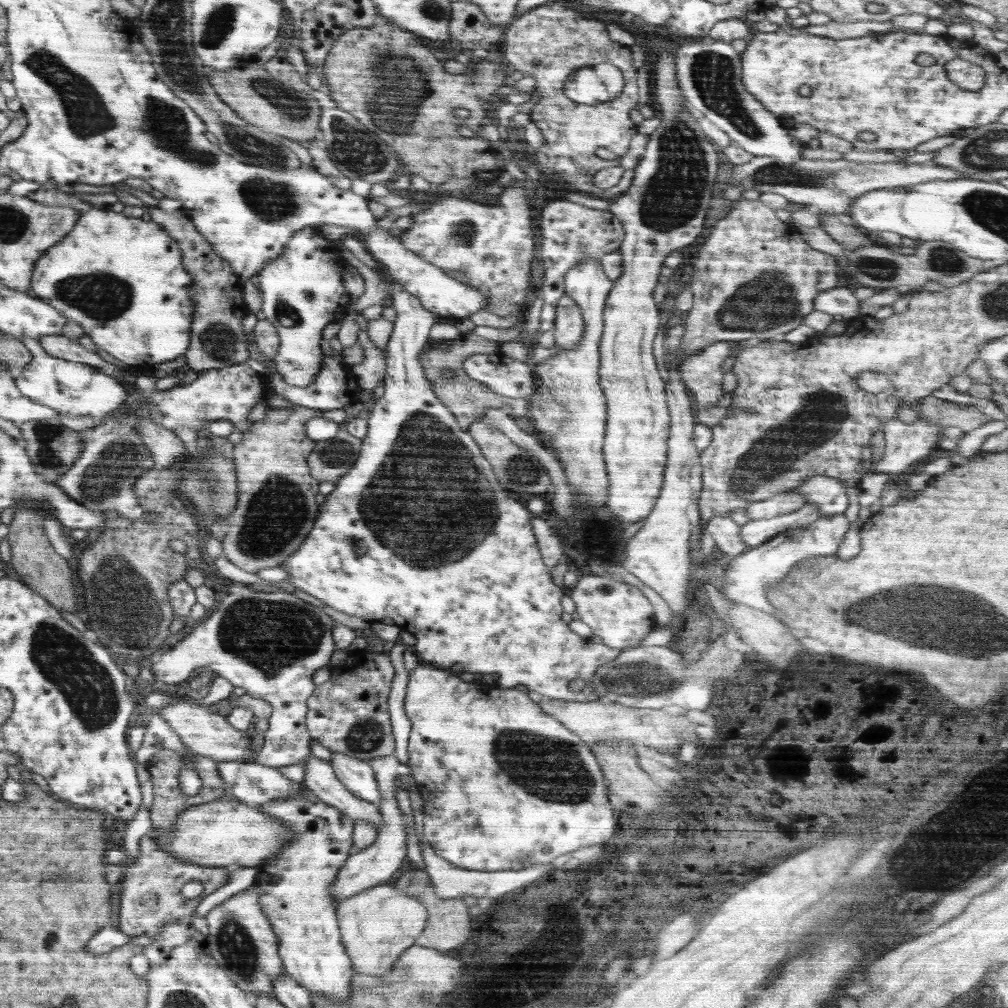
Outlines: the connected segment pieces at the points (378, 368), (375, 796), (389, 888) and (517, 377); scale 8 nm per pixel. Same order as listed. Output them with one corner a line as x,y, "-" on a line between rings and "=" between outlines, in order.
359,330
357,343
364,348
364,362
350,368
351,377
357,380
366,395
374,391
379,393
386,376
387,352
378,351
371,344
367,331
=
333,753
330,764
340,783
350,793
367,802
380,804
382,796
369,763
344,754
=
390,882
376,884
364,892
352,894
340,900
336,907
336,917
346,954
350,957
355,972
384,976
392,970
396,960
411,946
424,931
428,920
428,910
418,898
408,896
=
498,350
472,354
462,368
470,378
502,396
528,398
534,392
532,364
508,358

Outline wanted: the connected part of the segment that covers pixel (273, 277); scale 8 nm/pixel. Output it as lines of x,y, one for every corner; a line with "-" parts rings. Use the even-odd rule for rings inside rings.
316,227
302,228
292,234
282,256
272,260
258,275
262,312
276,328
279,348
274,356
276,372
294,387
312,384
322,368
325,353
321,348
322,331
328,324
341,322
350,310
352,298
344,289
342,270
345,261
332,252
331,241

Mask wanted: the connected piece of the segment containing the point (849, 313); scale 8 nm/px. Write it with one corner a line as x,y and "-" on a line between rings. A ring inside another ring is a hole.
834,288
817,295
814,300
816,312
826,312
826,314
840,315
847,323
856,317
860,317
860,301
852,294
848,288

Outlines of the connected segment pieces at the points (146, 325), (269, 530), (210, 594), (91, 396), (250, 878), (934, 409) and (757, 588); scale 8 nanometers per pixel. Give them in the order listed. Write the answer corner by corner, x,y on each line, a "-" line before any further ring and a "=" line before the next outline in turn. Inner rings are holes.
38,189
27,196
38,203
80,208
84,212
84,220
76,224
76,232
56,243
35,263
30,292
50,302
69,321
78,323
97,348
127,365
144,366
149,371
154,364
185,356
191,342
195,305
190,298
193,279
182,265
182,251
176,239
156,222
126,218
112,210
98,210
63,190
=
290,404
292,411
269,408
268,416
254,422
242,440
234,444
238,502
224,520
228,531
221,542
222,554
250,574
284,565
306,540
318,514
316,495
320,481
310,474
307,463
317,441
306,436
305,426
311,419
322,417
324,410
=
206,585
194,587
196,600
206,609
216,604
215,609
210,609
210,614
198,627
182,638
174,647
158,656
154,664
149,664
154,680
166,684
178,684
189,680
191,672
201,666
212,670
214,675
220,676
231,682
235,687
240,686
253,697
267,700
272,706
269,727
264,733
264,744
254,764
280,768
291,766
307,760
311,756
313,738
305,725
307,714
307,700
317,687
312,682
312,676
320,668
328,666
335,644
332,638
334,620
323,609
295,596
290,589
281,587
278,592
252,592
250,588
242,588
240,592
227,592
220,600
214,598
214,591
=
23,338
21,341
33,357
22,374
15,377
15,384
22,396
52,408
63,416
90,417
103,420
114,410
119,410
127,399
127,392
112,376
104,374
98,367
68,362
47,354
38,339
=
239,867
231,873
230,880
224,886
218,888
217,891
203,896
200,904
195,908
196,916
205,918
210,910
213,910
214,906
222,904
224,900
228,900
231,896
234,896
236,892
245,890
254,884
258,875
257,867
=
928,395
919,400
918,413
928,417
932,422
942,426
956,426
965,434
977,430
990,421
990,417
974,406
964,406
946,400
940,400
934,395
=
843,513
829,517
821,516
807,527
784,531
760,546
749,548
740,556
734,557
730,565
727,565
728,569
722,578
720,590
724,592
724,596
728,594
728,598
732,602
738,602
738,604
744,604
744,606
768,612
768,614
776,614
776,607
770,605
766,596
768,588
774,588
776,584
784,581
785,577
790,574
790,570
794,566
802,564
804,560
816,560
820,556
835,555
838,552
838,546
844,542
844,536
846,536
850,524

